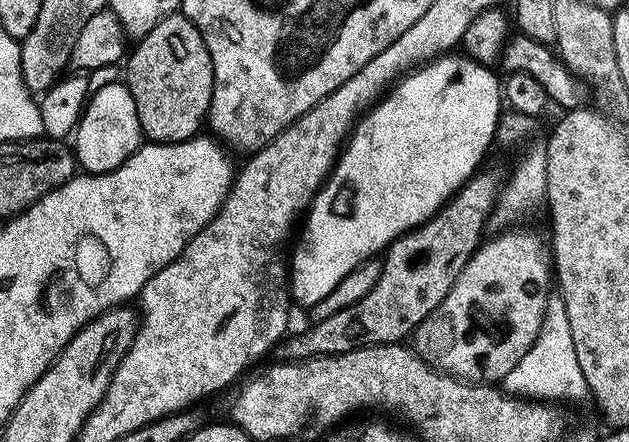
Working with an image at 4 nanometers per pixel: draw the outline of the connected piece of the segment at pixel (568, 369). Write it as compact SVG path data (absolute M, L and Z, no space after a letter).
M560 296L550 297L546 301L541 331L519 363L507 372L503 386L514 397L546 401L550 404L556 403L556 398L570 398L571 401L577 402L589 394L587 380L583 380L583 368L579 368L579 356L575 356L571 324L567 324L567 312Z

